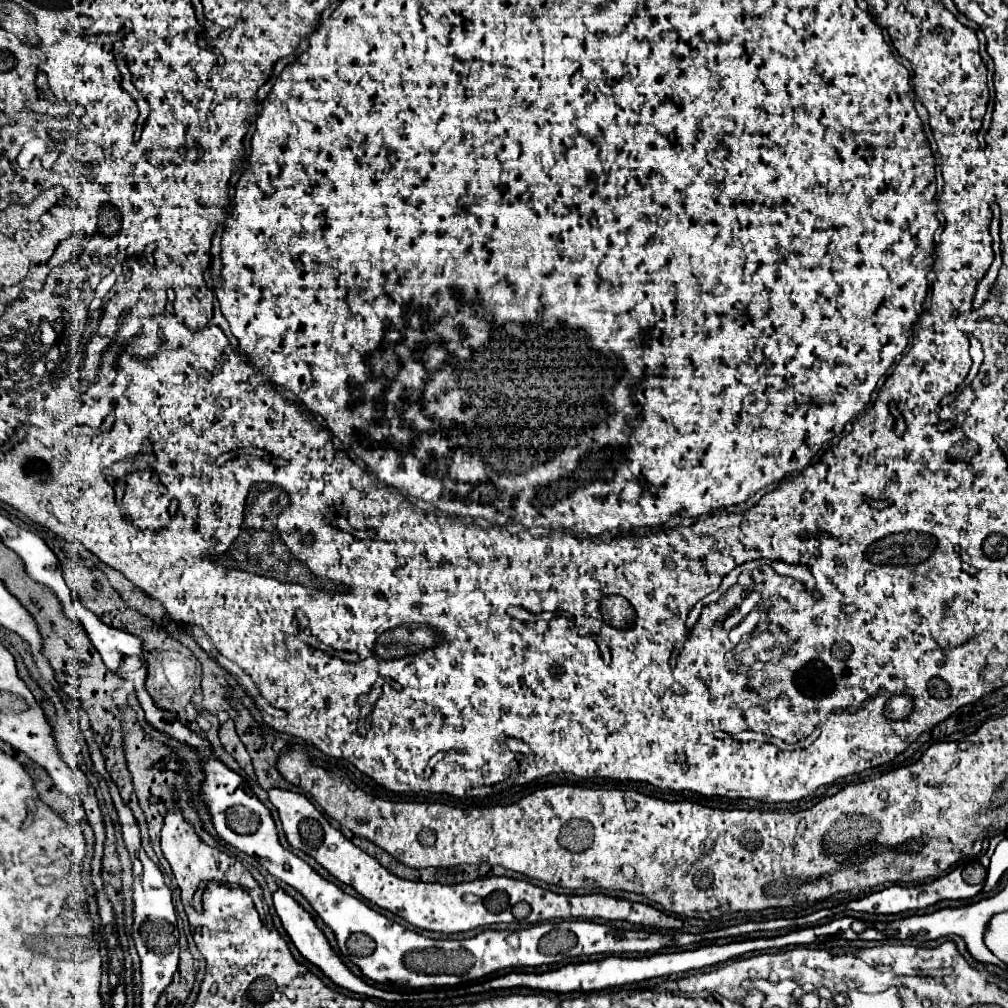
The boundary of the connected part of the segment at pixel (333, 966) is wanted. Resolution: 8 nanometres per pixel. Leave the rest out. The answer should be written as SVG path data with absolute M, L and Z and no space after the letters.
M278 889L278 891L274 893L274 909L276 909L276 913L278 913L280 921L282 921L282 927L286 929L286 933L290 935L292 943L294 943L296 949L302 953L302 957L308 959L310 963L314 963L316 967L320 967L320 969L324 971L324 975L328 975L338 987L350 989L350 991L360 993L360 995L366 995L366 997L374 997L385 1001L396 1002L396 995L394 995L394 993L384 991L373 985L368 985L368 983L362 981L360 977L352 975L350 969L348 969L348 967L340 961L340 957L334 953L334 949L330 947L330 943L328 943L328 939L324 937L324 933L316 927L316 923L314 923L314 919L310 917L310 913L306 913L306 911L304 911L304 909L302 909L302 907L290 897L290 895L286 895L282 889Z

